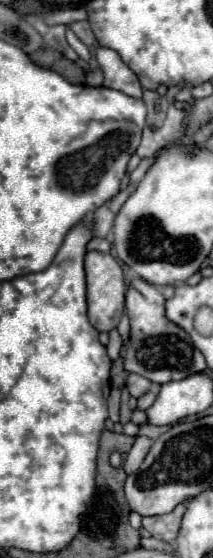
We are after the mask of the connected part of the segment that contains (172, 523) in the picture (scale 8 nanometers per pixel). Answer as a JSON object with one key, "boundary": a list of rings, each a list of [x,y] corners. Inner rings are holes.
{"boundary":[[[179,504],[173,512],[163,514],[163,516],[145,516],[143,518],[143,528],[157,540],[163,542],[173,542],[177,538],[181,518],[187,510],[187,504]]]}

